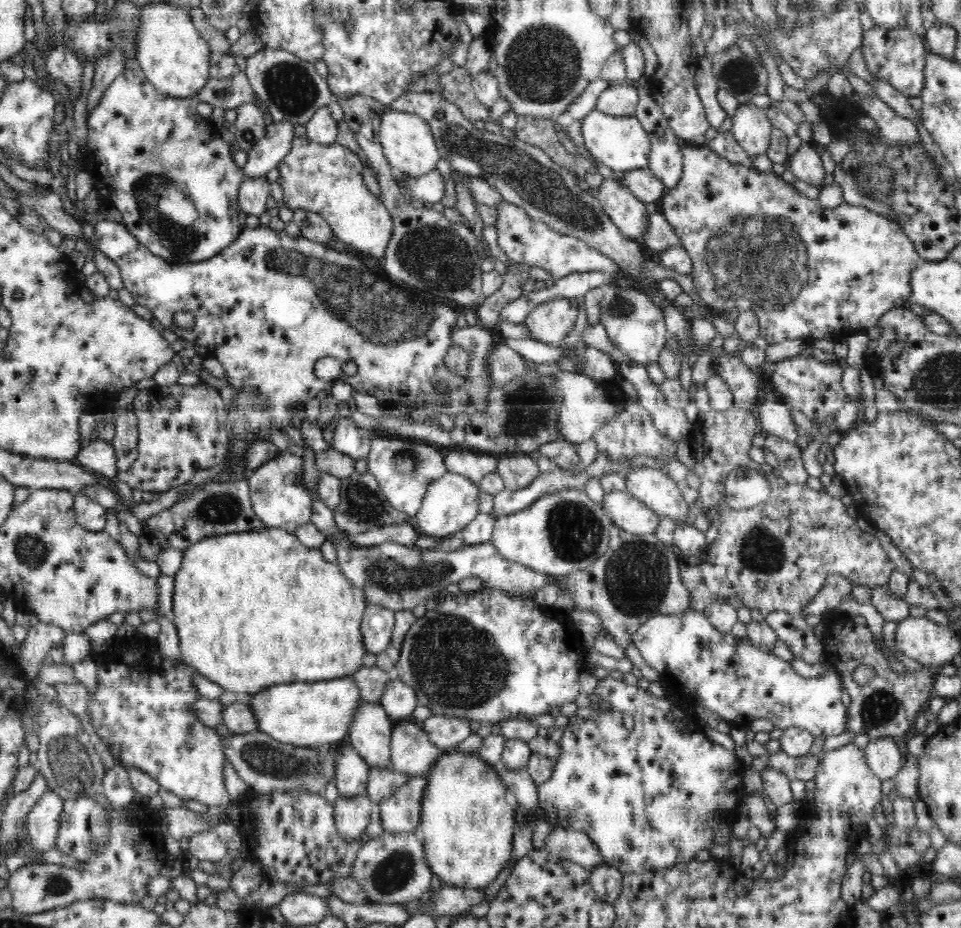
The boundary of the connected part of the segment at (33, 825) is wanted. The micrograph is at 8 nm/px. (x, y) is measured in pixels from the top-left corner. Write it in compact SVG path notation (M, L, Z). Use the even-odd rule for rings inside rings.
M46 791L26 815L28 838L36 851L43 853L56 845L64 801L54 791Z

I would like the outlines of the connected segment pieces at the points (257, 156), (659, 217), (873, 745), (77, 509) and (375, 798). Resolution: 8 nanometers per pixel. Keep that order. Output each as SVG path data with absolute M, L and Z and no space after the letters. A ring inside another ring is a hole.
M274 122L267 126L266 134L249 150L243 166L243 175L266 176L290 152L294 138L294 124Z
M660 210L650 214L650 222L646 228L646 236L641 242L648 246L648 250L652 250L660 255L664 250L671 246L680 246L680 237L674 231L673 225L667 220Z
M890 738L869 741L864 748L867 765L882 781L895 776L902 768L902 754L896 742Z
M76 492L73 508L75 522L84 528L86 532L92 534L104 533L107 522L107 511L101 504L98 504L98 502L91 500L80 492Z
M370 768L369 779L367 784L367 795L375 806L378 802L386 800L388 796L392 796L400 786L408 782L410 776L396 772L393 769L384 770L383 768Z

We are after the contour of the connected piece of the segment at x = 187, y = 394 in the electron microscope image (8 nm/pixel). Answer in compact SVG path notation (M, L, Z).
M179 383L160 386L158 384L139 390L132 402L132 412L138 419L138 457L132 467L120 471L116 480L143 492L164 493L187 484L198 471L218 467L229 452L231 424L229 410L218 389L199 385L183 386Z

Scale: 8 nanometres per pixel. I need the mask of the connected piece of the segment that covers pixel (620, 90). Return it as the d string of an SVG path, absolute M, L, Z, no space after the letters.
M612 85L598 97L596 110L611 116L632 116L637 110L639 96L631 85Z

